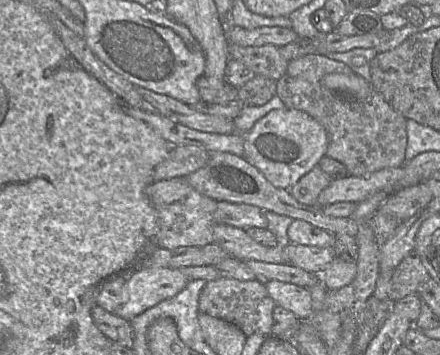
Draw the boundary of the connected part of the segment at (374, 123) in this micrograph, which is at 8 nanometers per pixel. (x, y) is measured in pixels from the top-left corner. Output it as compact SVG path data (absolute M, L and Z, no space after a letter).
M325 55L295 58L289 61L284 75L275 81L275 95L286 108L309 114L325 128L328 134L326 156L343 163L349 175L365 176L383 168L402 166L406 162L407 119L377 92L363 101L355 101L326 89L321 79L330 73L353 71L345 63Z

